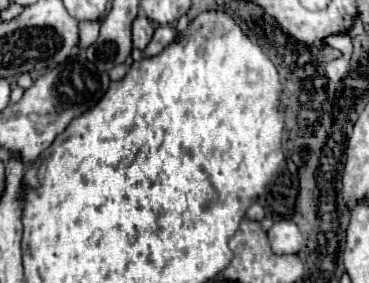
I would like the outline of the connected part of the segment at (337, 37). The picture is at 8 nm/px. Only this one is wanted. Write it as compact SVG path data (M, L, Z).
M331 34L331 36L327 36L325 40L323 40L329 48L337 48L337 50L341 50L343 54L347 54L349 56L349 52L351 52L351 38L349 38L349 34Z

